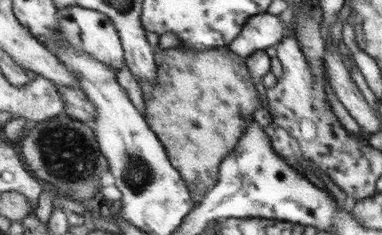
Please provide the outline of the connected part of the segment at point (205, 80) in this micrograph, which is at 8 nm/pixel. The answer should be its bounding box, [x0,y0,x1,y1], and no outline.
[136,46,261,193]

